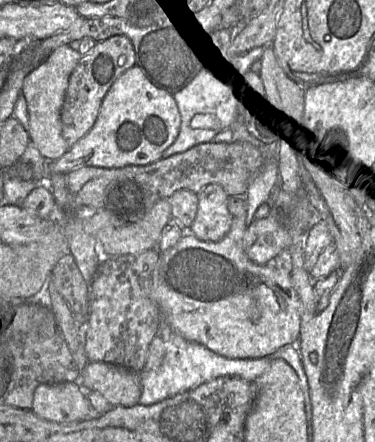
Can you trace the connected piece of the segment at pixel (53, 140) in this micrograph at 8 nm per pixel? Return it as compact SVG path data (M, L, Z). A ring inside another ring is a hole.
M69 44L62 45L23 79L21 92L27 102L29 137L41 155L48 161L59 159L69 149L62 135L61 109L69 78L81 56L80 52L72 49Z

